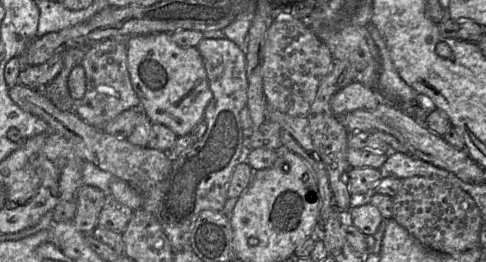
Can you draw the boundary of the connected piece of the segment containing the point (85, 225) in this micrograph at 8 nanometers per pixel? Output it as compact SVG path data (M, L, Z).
M82 185L78 190L75 197L77 210L73 222L84 234L91 233L97 227L105 197L106 192L93 186Z

